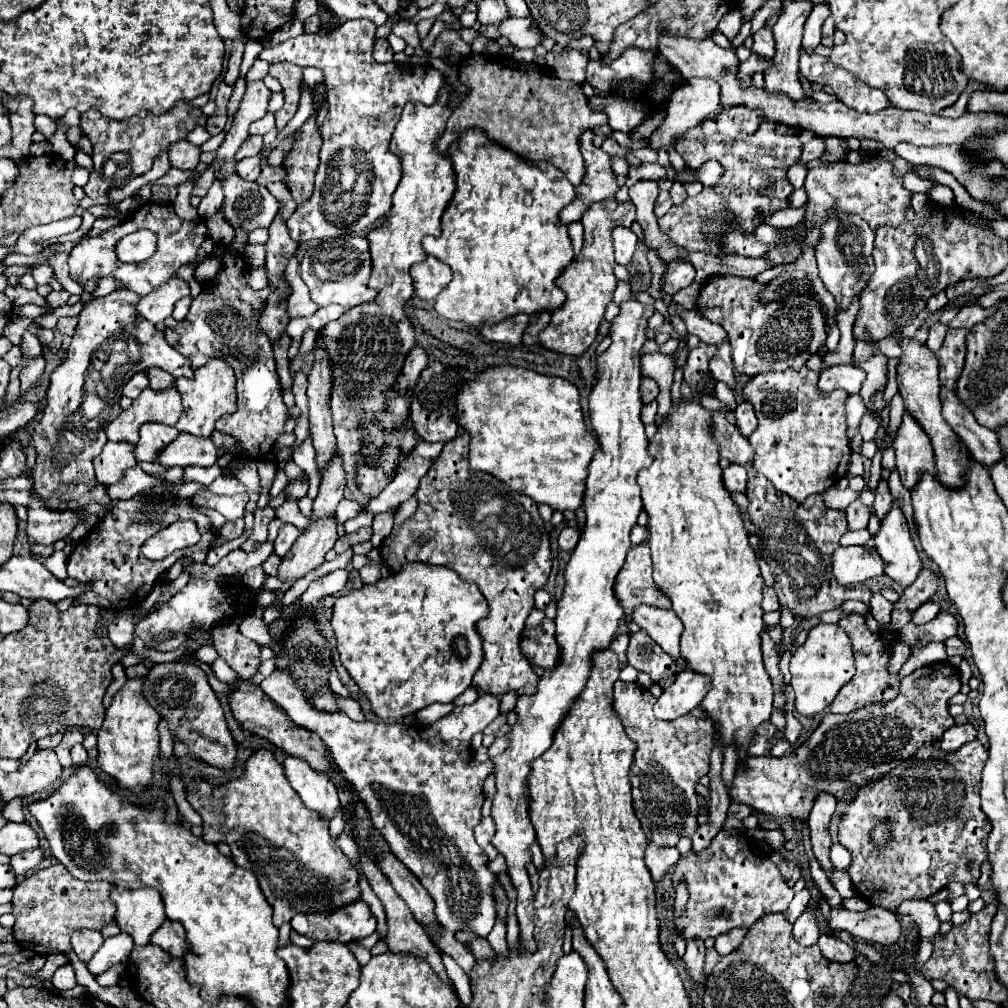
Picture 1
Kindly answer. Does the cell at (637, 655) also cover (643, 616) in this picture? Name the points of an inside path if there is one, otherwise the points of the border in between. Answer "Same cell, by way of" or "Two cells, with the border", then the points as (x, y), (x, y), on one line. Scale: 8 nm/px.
Two cells, with the border (641, 628), (645, 629), (648, 635), (654, 641), (657, 641), (658, 645), (668, 655), (671, 655), (676, 660)

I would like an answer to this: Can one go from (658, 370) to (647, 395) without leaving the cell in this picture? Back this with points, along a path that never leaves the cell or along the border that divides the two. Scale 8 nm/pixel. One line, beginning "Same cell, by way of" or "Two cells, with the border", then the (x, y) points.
Two cells, with the border (643, 377), (651, 377), (652, 379), (654, 379), (654, 381), (656, 381), (656, 383), (658, 383), (659, 395), (658, 397), (656, 397), (656, 400)

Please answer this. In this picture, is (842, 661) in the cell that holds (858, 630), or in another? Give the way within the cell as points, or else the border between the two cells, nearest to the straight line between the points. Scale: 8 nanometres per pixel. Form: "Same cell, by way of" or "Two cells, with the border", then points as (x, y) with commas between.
Two cells, with the border (837, 624), (849, 635), (849, 638), (851, 639), (853, 645), (853, 650), (855, 652)

